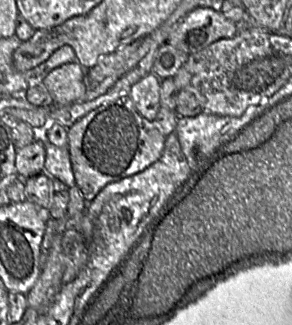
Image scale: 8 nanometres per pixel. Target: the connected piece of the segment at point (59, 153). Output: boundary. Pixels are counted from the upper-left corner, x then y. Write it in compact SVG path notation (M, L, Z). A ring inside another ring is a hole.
M44 133L37 137L46 151L44 171L49 177L54 177L63 182L68 188L75 185L68 147L57 147L49 142Z

